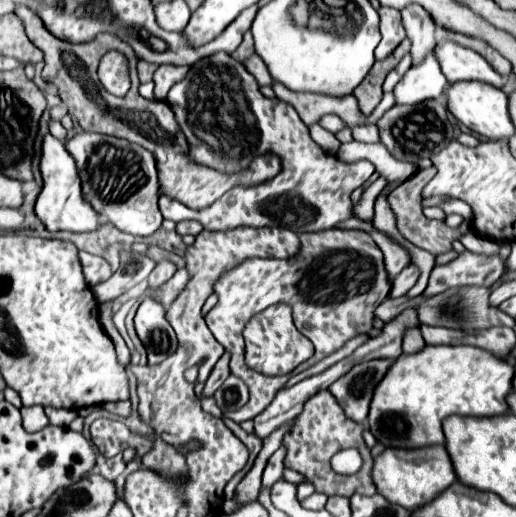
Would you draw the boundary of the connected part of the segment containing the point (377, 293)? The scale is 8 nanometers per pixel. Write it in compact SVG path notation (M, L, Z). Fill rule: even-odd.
M358 230L306 232L300 234L300 252L288 260L252 258L220 274L214 284L218 304L208 312L206 324L214 332L214 338L230 352L232 374L240 376L250 390L248 404L240 410L224 412L224 417L232 418L240 424L258 416L292 376L334 354L350 338L358 334L368 334L372 330L372 310L388 296L388 292L390 282L384 270L382 252L366 232ZM272 304L288 304L292 308L296 328L316 348L310 360L306 360L292 374L286 376L264 376L250 370L244 362L242 332L246 328L246 322Z

